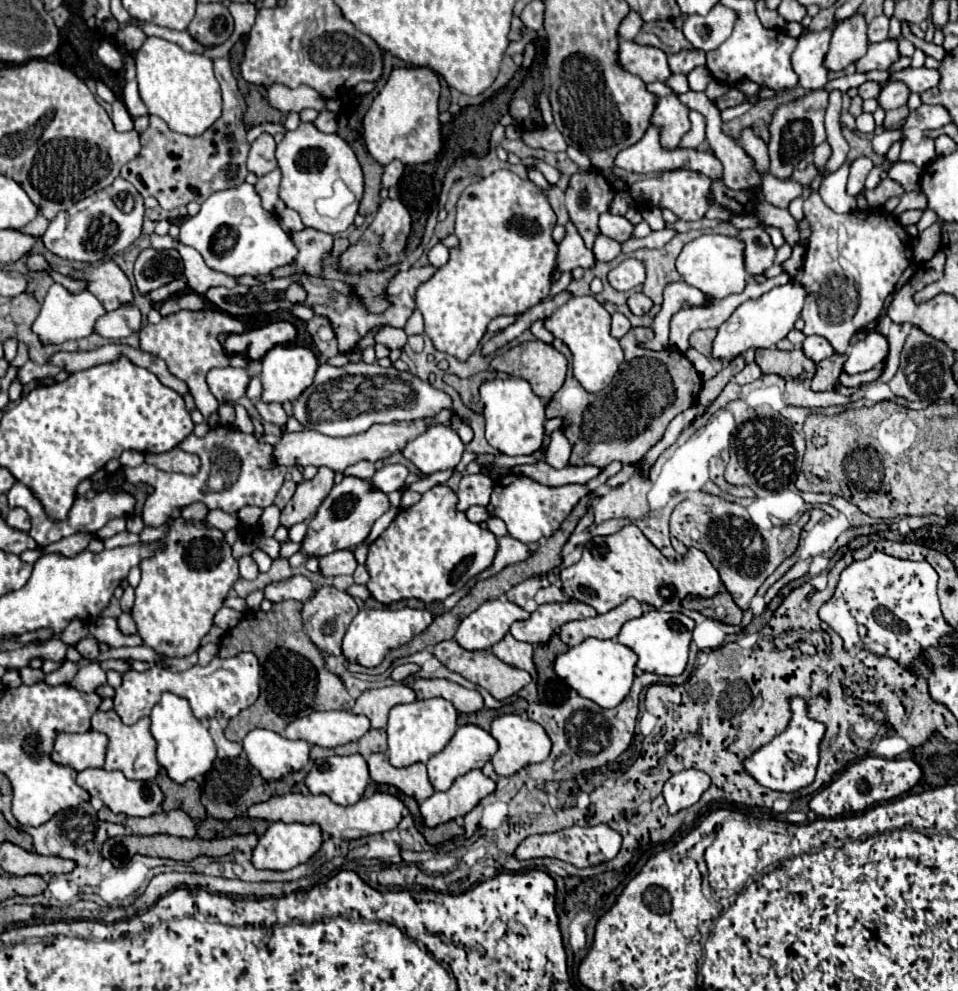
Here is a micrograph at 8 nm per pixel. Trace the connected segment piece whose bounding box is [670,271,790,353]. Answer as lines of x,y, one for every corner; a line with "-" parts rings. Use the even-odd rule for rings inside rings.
782,271
778,277
766,279
764,283
750,281
742,293
728,295
720,301
714,301
708,307
692,307
692,309
678,311
670,321
670,345
676,347
676,351
684,353
690,345
688,337
692,331
708,329
708,327
720,327
740,303
744,303
748,299
758,299
766,291
780,287
780,285
786,285
788,281
790,281
790,275

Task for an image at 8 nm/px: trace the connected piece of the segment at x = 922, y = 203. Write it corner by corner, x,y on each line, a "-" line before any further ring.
922,191
904,193
900,205
894,209
894,215
898,217
902,211
908,211
908,209
920,209
920,211
926,211
926,209
928,209
928,199
926,199
926,195
924,195

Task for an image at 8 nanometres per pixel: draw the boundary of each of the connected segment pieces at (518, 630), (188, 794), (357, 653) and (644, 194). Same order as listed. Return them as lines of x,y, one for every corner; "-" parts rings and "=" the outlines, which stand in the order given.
568,601
568,603
546,603
540,605
526,621
518,621
510,627
510,633
514,639
540,645
548,643
550,637
566,623
580,621
586,617
596,617
598,613
580,601
=
160,771
156,777
158,787
164,793
164,803
162,809
164,811
172,811
172,809
182,809
184,813
188,813
194,821
202,821
206,819
206,811
200,803
200,787
196,781
188,781
184,785
174,783
166,771
=
362,609
350,623
344,641
342,641
342,653
350,663
358,663
362,667
378,667
384,659
384,655
392,649
398,649
406,643
410,643
414,637
418,637
430,623
432,623
432,613
426,609
=
676,169
676,171
666,171
656,179
644,179
638,181
634,185
630,185
626,191
618,191
610,213
614,215
624,215
626,209
630,207
642,207
642,205
654,205
654,207
666,207
670,211
674,211
674,215
678,219
684,221
698,221
706,215
706,211
712,205
712,197
710,197
710,189
712,189
712,179
706,175
700,175
696,171
688,171
688,169

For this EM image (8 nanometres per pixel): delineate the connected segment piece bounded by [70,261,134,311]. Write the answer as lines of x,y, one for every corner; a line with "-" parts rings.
104,261
86,271
72,271
70,277
86,279
88,291
104,305
106,311
116,311
124,303
134,303
132,283
114,261

